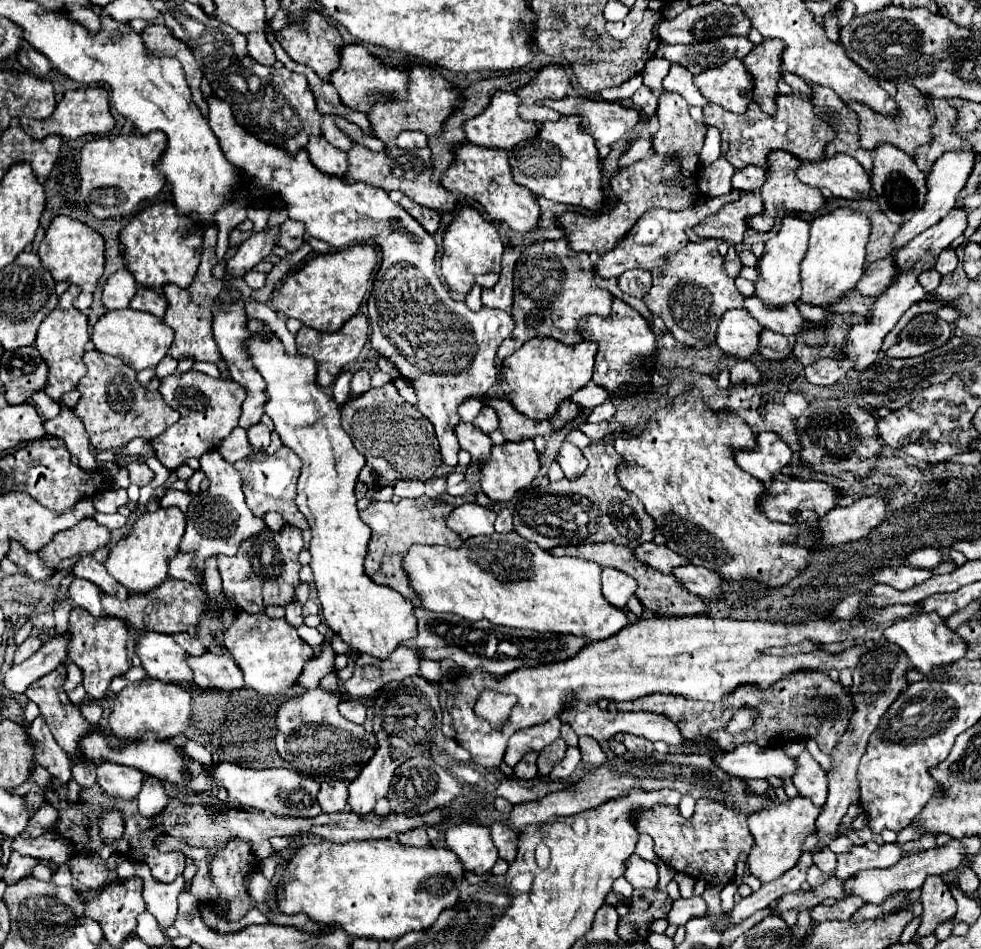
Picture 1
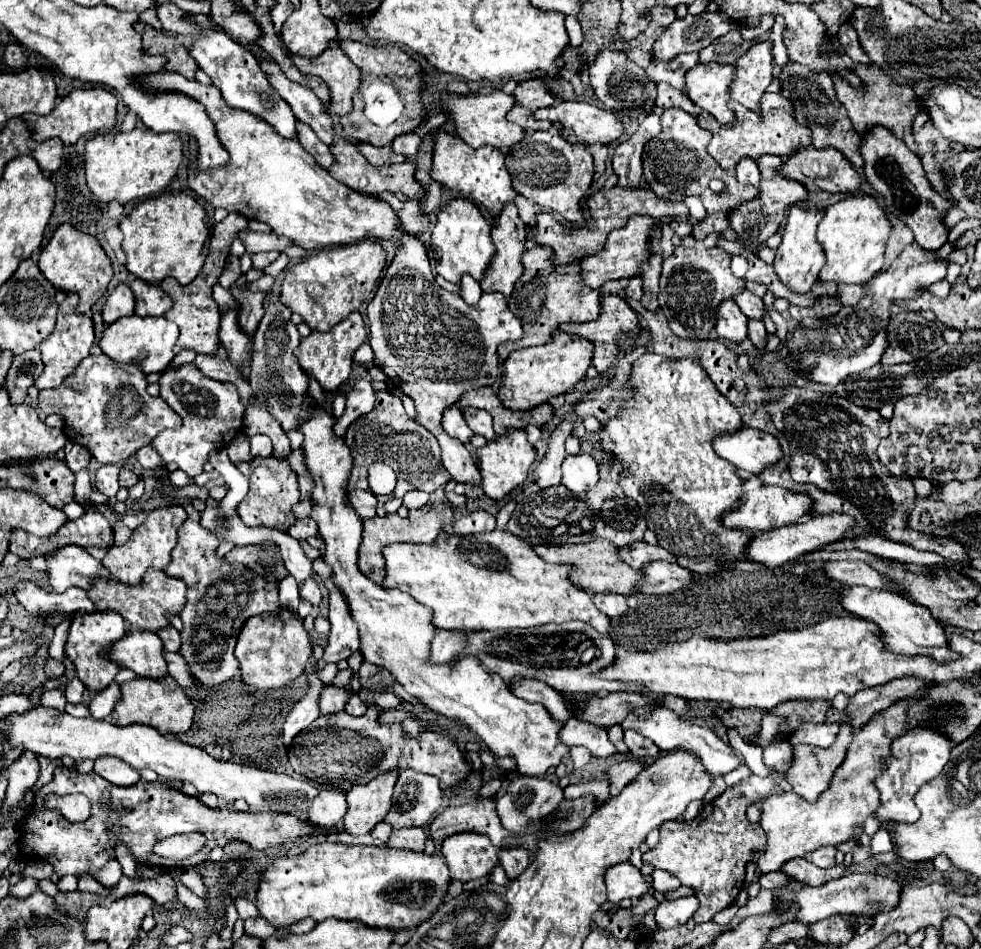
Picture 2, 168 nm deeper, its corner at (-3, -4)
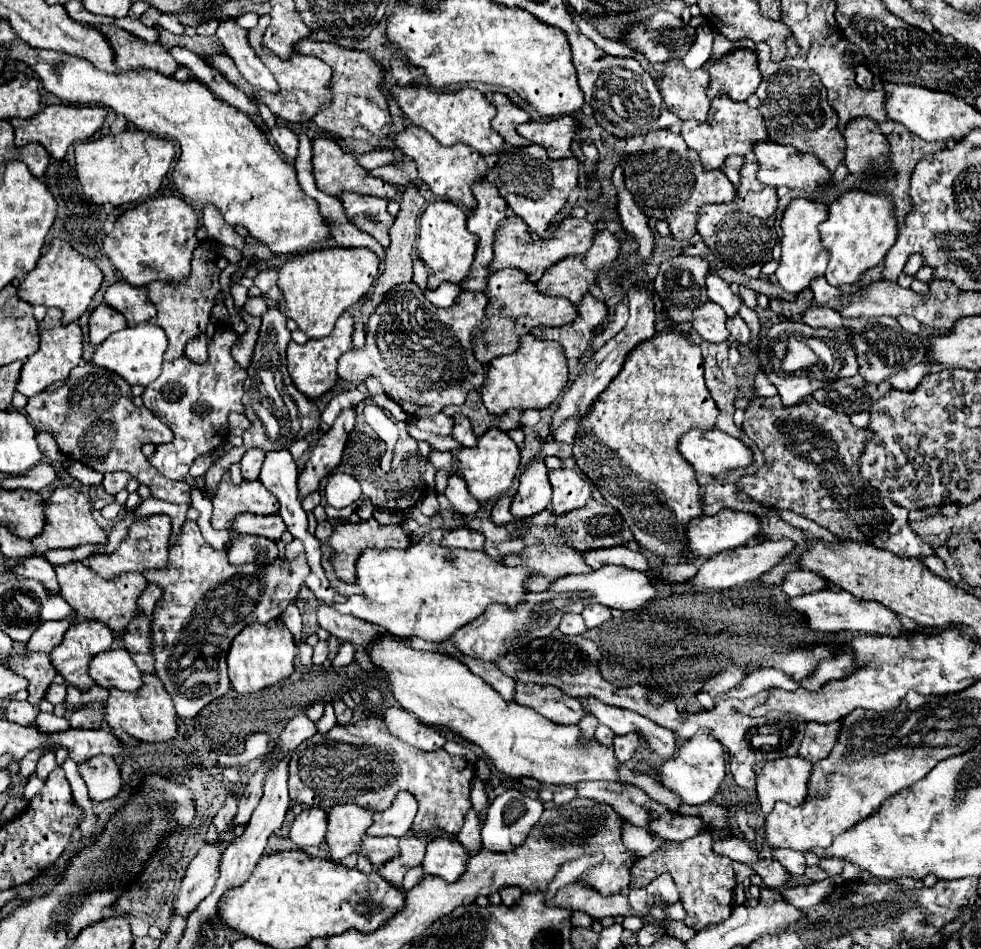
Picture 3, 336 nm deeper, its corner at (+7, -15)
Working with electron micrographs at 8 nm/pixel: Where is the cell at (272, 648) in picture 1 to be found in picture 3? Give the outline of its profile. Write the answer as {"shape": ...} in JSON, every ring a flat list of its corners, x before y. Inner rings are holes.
{"shape":[[275,618,267,624,249,624,245,630,241,630,235,636,227,652,231,686,239,694,251,694,267,686,273,686,279,680,285,680,293,674,295,654,297,654,297,644,293,640,293,634,285,628,281,618]]}

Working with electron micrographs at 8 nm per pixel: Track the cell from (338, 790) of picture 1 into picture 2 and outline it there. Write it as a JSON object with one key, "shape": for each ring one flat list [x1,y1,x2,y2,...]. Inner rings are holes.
{"shape":[[321,789,319,795,311,801,305,821,321,829,333,829,345,815,347,803,345,793,337,789]]}

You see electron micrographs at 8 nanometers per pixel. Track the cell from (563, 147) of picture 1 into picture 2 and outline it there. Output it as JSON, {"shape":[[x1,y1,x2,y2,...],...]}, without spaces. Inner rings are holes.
{"shape":[[551,127,547,131,535,131,513,145,505,157,505,165,513,179,513,187,527,199,533,199,539,207,563,215,565,221,585,225,579,201,585,197,593,181,593,157,583,143,567,143,561,131]]}

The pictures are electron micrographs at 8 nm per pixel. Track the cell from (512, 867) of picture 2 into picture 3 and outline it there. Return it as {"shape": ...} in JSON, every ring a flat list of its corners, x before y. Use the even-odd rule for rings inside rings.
{"shape":[[509,886,509,888,501,888,499,894,501,894,501,900,503,900,507,906,513,906,513,902,517,902,517,900,521,898,523,890,521,890,519,886]]}

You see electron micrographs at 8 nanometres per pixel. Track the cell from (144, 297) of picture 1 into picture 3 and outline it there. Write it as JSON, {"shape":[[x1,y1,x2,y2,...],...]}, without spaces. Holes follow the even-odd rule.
{"shape":[[127,282,113,284,105,292,105,302,109,306,113,306,115,310,119,310,127,318,129,326,147,322,157,314,157,310,153,308,153,304,147,298,145,288,133,288]]}

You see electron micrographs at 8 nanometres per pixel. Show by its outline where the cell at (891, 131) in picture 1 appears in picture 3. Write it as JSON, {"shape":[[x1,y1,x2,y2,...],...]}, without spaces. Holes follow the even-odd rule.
{"shape":[[831,34,823,42,813,42,811,44,811,50,807,52,807,64,821,78,823,86,827,88,827,98,829,98,833,110,839,116,839,132,845,132,845,126,851,120,857,120,857,118,869,118,869,120,873,120,877,124,881,124,881,122,887,120,885,92,883,90,863,90,863,88,857,86,855,76,853,76,853,70,843,62,843,54,847,50,855,52,855,56,857,56,855,62,861,62,863,64,861,50,857,46,851,46,849,42,845,42,843,36,839,36,839,34]]}

